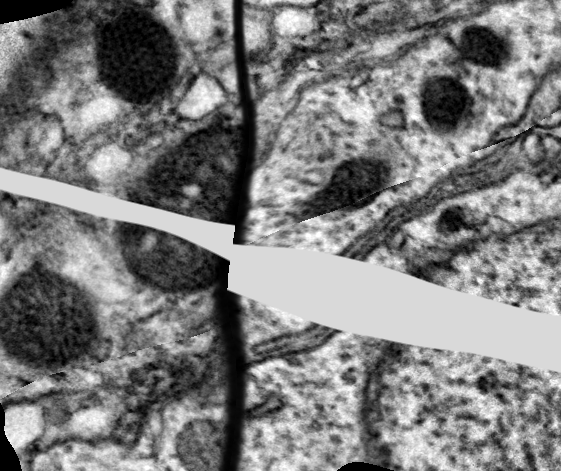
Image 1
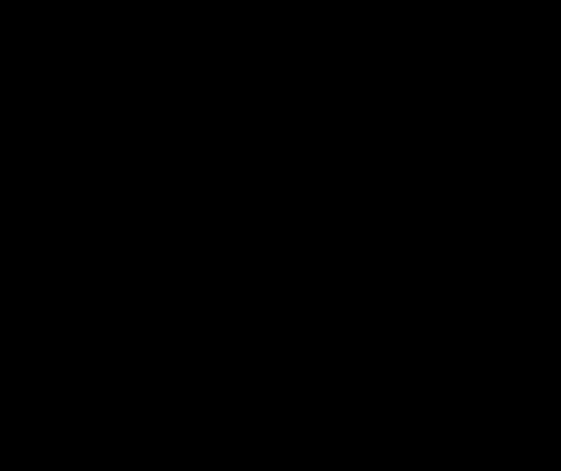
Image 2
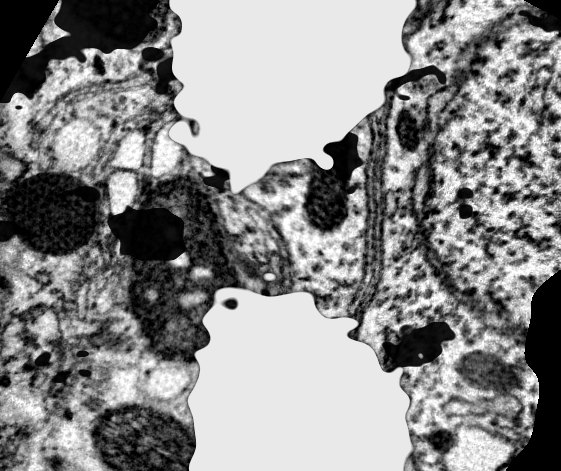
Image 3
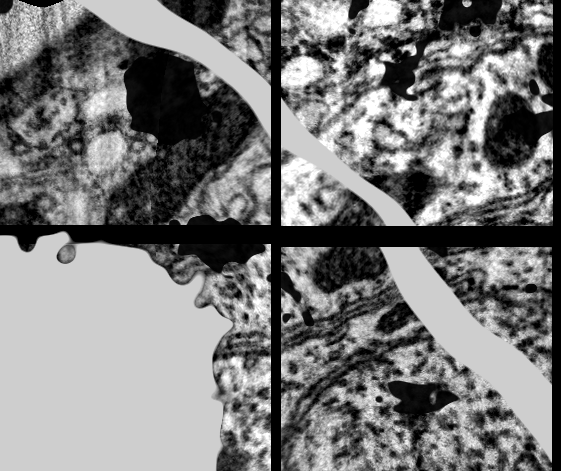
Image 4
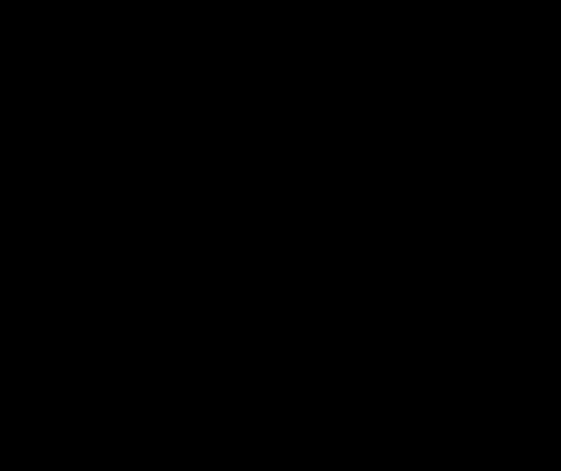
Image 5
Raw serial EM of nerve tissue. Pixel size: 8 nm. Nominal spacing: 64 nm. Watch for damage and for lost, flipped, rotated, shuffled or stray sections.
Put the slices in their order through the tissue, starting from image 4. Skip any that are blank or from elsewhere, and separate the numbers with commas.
4, 1, 3

